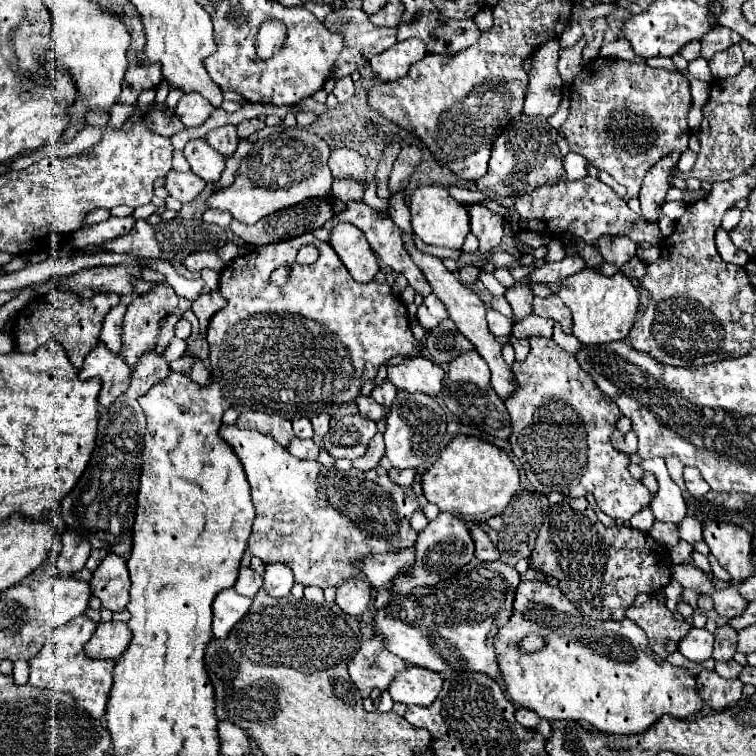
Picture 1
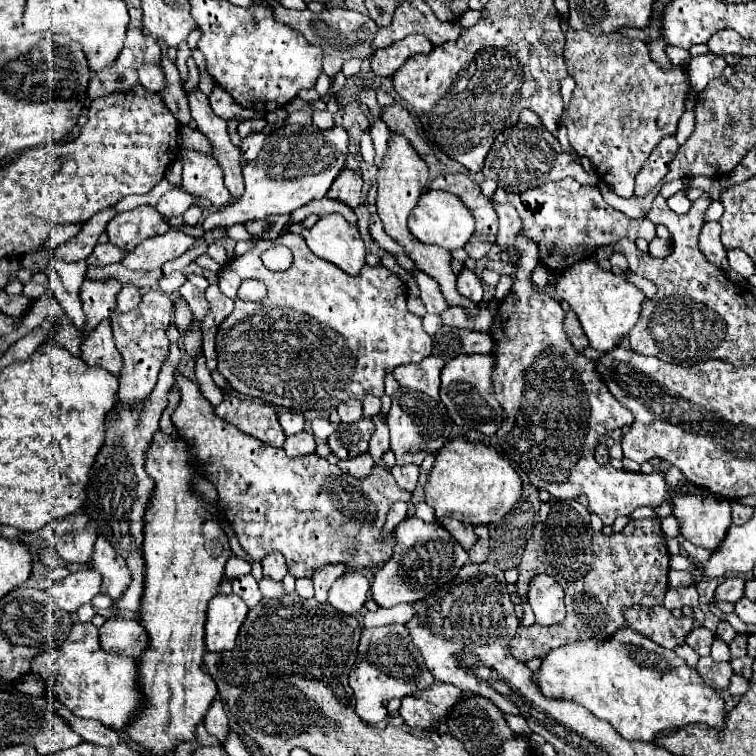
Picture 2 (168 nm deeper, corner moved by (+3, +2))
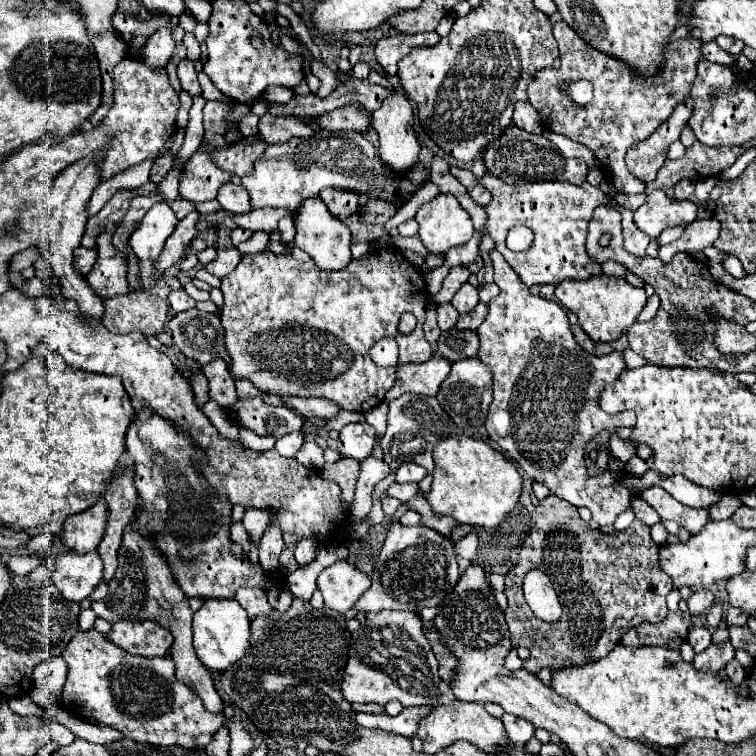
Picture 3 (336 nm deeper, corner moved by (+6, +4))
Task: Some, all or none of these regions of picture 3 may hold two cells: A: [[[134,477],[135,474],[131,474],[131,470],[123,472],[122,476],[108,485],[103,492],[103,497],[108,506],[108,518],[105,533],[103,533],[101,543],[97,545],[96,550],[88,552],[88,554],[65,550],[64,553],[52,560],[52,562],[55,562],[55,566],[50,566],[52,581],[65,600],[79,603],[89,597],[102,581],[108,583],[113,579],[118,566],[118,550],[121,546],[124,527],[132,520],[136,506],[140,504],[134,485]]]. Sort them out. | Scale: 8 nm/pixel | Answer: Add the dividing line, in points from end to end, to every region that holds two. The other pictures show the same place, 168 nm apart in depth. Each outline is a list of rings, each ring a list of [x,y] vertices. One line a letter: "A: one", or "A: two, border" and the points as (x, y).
A: two, border (96, 550), (103, 566), (102, 580)

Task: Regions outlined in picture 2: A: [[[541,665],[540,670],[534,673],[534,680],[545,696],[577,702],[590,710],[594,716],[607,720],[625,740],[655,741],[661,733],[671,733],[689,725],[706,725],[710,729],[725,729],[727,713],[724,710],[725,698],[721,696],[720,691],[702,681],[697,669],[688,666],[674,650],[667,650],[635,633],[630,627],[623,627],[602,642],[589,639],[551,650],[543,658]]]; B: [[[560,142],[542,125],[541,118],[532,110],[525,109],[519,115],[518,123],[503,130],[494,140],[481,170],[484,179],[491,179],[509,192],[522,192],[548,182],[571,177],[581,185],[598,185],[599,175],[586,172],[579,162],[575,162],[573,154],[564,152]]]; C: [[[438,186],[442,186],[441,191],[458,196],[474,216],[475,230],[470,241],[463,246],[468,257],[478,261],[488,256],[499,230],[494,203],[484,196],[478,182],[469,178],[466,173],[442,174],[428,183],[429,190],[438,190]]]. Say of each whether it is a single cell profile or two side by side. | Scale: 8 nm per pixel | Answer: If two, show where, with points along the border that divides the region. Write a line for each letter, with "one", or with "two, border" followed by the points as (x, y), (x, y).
A: one
B: two, border (518, 121), (531, 125), (544, 129)
C: one

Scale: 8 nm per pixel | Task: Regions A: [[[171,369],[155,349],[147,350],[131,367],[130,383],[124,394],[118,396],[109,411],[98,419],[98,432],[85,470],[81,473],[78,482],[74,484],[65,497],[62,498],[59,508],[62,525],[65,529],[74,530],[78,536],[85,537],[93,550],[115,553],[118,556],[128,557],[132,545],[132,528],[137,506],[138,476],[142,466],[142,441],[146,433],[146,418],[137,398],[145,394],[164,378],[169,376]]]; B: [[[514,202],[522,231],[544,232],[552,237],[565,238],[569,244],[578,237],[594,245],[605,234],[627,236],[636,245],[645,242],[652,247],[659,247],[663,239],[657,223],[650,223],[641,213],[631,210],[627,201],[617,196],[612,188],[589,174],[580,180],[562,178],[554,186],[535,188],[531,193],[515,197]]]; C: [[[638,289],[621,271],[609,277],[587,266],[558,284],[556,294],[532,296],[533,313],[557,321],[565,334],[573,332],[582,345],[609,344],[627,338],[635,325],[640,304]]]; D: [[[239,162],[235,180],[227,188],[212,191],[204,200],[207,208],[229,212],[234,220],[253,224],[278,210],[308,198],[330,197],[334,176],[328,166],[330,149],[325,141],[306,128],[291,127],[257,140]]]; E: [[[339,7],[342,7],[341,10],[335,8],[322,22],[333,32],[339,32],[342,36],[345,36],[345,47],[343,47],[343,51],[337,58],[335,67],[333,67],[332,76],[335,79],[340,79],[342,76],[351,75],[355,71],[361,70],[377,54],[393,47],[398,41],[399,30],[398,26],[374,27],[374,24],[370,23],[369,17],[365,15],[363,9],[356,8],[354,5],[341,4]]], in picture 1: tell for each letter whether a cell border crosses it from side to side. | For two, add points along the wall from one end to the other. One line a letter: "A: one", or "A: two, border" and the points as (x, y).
A: one
B: one
C: two, border (556, 293), (569, 308), (573, 331)
D: one
E: one

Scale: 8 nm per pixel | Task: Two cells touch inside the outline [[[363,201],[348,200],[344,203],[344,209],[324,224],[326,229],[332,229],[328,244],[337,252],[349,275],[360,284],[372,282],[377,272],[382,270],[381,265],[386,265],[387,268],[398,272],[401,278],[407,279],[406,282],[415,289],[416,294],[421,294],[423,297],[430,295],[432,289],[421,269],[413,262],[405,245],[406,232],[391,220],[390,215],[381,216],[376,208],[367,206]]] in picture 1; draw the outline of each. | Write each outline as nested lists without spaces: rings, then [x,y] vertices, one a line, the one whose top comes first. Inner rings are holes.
[[[362,199],[348,200],[344,203],[344,209],[341,209],[341,212],[331,217],[331,220],[327,221],[324,227],[326,229],[333,229],[342,223],[351,223],[357,226],[357,228],[362,230],[363,235],[366,236],[366,240],[369,241],[370,247],[373,249],[373,252],[375,252],[381,265],[386,265],[387,268],[398,272],[401,278],[407,279],[406,282],[415,289],[416,294],[421,294],[423,297],[430,295],[432,289],[427,283],[425,276],[423,276],[421,269],[413,262],[408,247],[405,245],[404,235],[406,232],[391,220],[390,215],[381,216],[381,213],[379,213],[376,208],[367,206],[363,201]]]
[[[351,223],[338,224],[332,229],[328,240],[328,244],[337,252],[355,282],[372,282],[377,272],[382,270],[369,241],[357,226]]]

